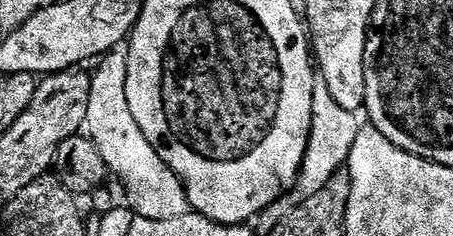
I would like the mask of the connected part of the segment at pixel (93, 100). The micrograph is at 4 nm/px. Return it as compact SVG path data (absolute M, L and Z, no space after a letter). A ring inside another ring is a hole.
M109 53L98 65L91 76L85 130L104 158L108 171L123 181L129 206L138 217L149 220L173 220L176 216L192 213L183 181L169 168L169 164L165 164L165 160L161 160L161 156L157 156L149 140L145 140L145 132L141 132L137 120L133 120L133 112L129 112L129 96L125 96L126 53Z

